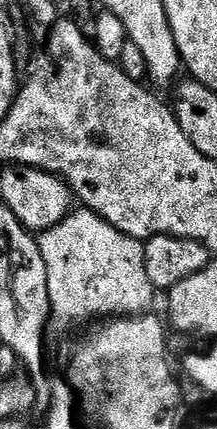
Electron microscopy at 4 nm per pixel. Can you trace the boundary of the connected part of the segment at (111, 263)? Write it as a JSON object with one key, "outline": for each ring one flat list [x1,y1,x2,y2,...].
{"outline":[[78,207,37,240,47,267,49,328,53,332,66,333,77,325,133,317,149,310,156,290,144,271,146,246,139,238,124,235,91,209]]}

